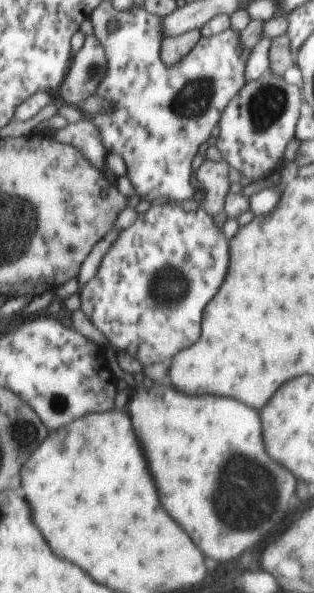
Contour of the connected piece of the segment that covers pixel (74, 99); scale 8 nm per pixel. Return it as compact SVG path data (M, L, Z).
M93 34L87 38L83 50L77 54L75 62L71 65L70 72L66 80L61 84L60 97L65 104L80 107L89 97L97 94L99 86L104 81L108 73L108 56L103 43Z

